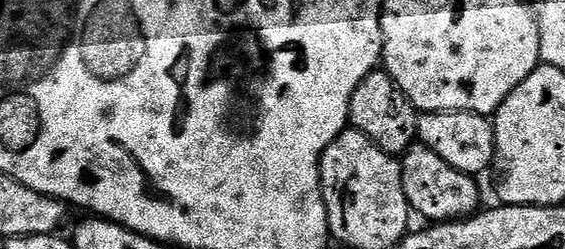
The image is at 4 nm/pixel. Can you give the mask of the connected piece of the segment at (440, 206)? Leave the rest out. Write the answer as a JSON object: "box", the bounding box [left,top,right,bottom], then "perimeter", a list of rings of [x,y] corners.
{"box":[400,144,482,222],"perimeter":[[[414,144],[400,157],[400,162],[403,194],[410,209],[416,215],[418,212],[425,222],[460,222],[482,207],[478,181],[466,172],[447,166],[447,162],[443,162],[443,158],[439,158],[439,154],[435,154],[435,150],[431,150],[426,144]]]}

